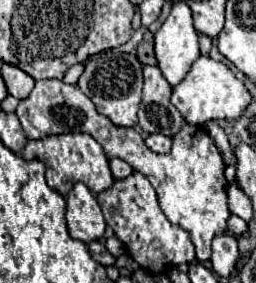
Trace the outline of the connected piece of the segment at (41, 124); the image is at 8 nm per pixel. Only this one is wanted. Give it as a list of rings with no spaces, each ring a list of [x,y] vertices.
[[[38,80],[30,96],[20,100],[16,116],[30,140],[42,140],[46,136],[64,132],[88,132],[104,148],[108,158],[122,158],[136,172],[142,172],[154,186],[166,218],[190,232],[196,246],[196,258],[202,264],[210,260],[210,244],[216,236],[228,234],[240,238],[240,234],[234,234],[228,228],[228,218],[232,212],[228,208],[222,156],[202,126],[184,126],[172,138],[172,150],[168,154],[156,154],[144,144],[144,138],[134,128],[120,128],[112,124],[106,116],[96,112],[94,104],[80,92],[78,86],[68,86],[62,80]]]

